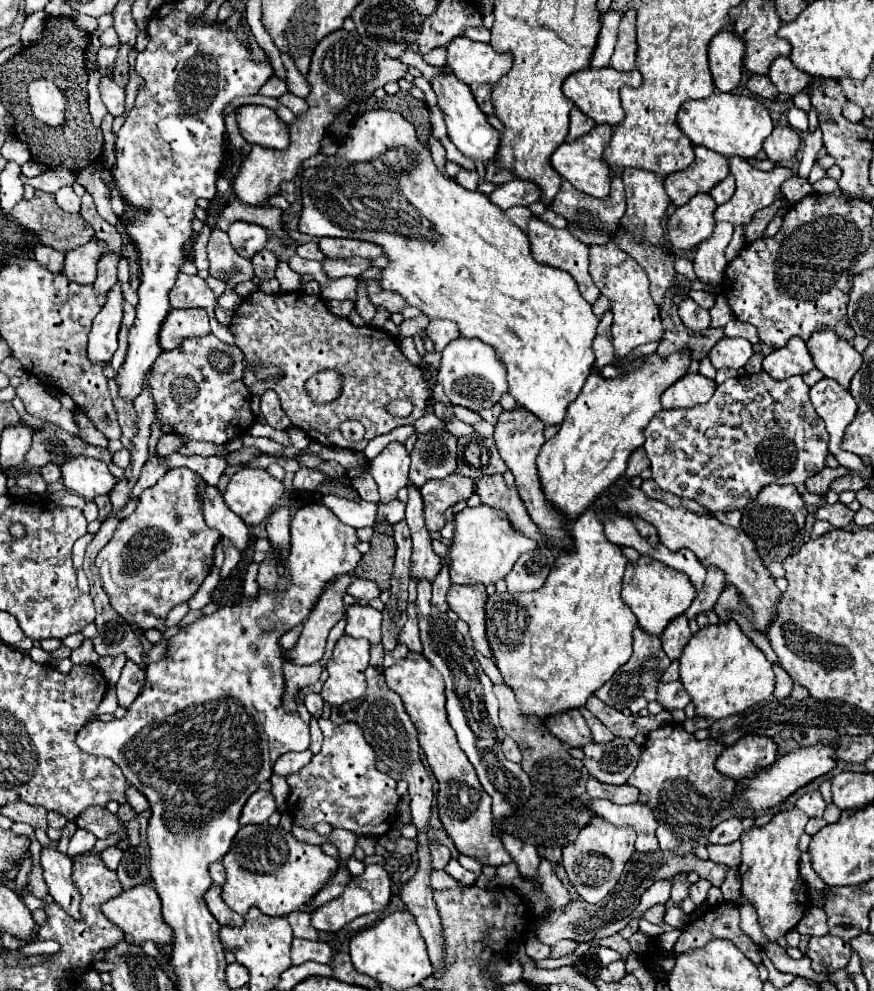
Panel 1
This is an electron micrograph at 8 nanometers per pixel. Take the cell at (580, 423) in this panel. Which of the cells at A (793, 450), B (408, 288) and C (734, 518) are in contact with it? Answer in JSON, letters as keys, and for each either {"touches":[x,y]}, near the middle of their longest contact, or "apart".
{"A":{"touches":[647,425]},"B":{"touches":[576,397]},"C":"apart"}

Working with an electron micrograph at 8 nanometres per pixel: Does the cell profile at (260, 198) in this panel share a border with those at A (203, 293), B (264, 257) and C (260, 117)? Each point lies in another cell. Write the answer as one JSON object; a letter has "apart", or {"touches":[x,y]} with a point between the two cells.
{"A":"apart","B":"apart","C":{"touches":[274,147]}}

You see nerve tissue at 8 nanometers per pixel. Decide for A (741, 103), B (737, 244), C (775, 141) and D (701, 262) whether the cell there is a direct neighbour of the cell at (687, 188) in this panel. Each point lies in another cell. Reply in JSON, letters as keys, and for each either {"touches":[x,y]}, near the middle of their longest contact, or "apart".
{"A":{"touches":[713,150]},"B":"apart","C":"apart","D":"apart"}

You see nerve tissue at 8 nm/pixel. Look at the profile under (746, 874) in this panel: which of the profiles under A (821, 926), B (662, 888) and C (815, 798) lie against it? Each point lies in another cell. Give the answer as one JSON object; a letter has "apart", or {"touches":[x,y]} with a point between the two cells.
{"A":{"touches":[803,916]},"B":"apart","C":{"touches":[802,811]}}

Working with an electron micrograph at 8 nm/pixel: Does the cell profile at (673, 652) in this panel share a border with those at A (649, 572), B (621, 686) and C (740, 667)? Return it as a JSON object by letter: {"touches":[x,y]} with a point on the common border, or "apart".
{"A":{"touches":[669,622]},"B":{"touches":[663,649]},"C":{"touches":[685,646]}}

